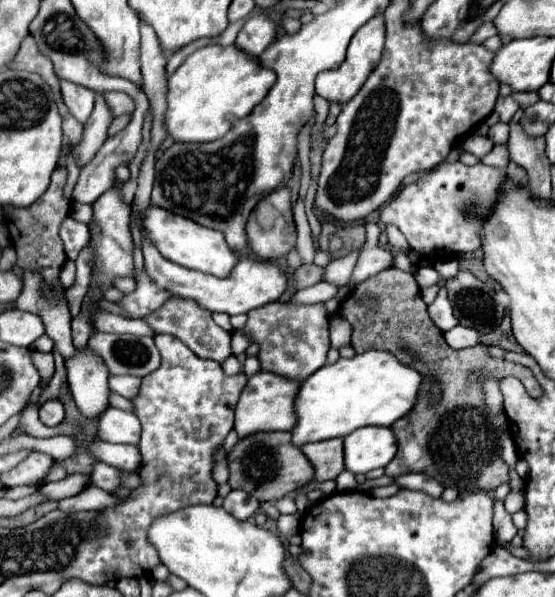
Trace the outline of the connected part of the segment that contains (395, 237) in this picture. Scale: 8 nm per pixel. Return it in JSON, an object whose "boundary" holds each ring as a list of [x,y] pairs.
{"boundary":[[[393,224],[393,226],[387,226],[385,230],[387,230],[387,234],[389,234],[389,242],[391,242],[391,246],[401,246],[401,248],[405,248],[405,250],[409,252],[407,240],[401,236],[401,232],[399,232],[399,228],[397,228],[395,224]]]}

